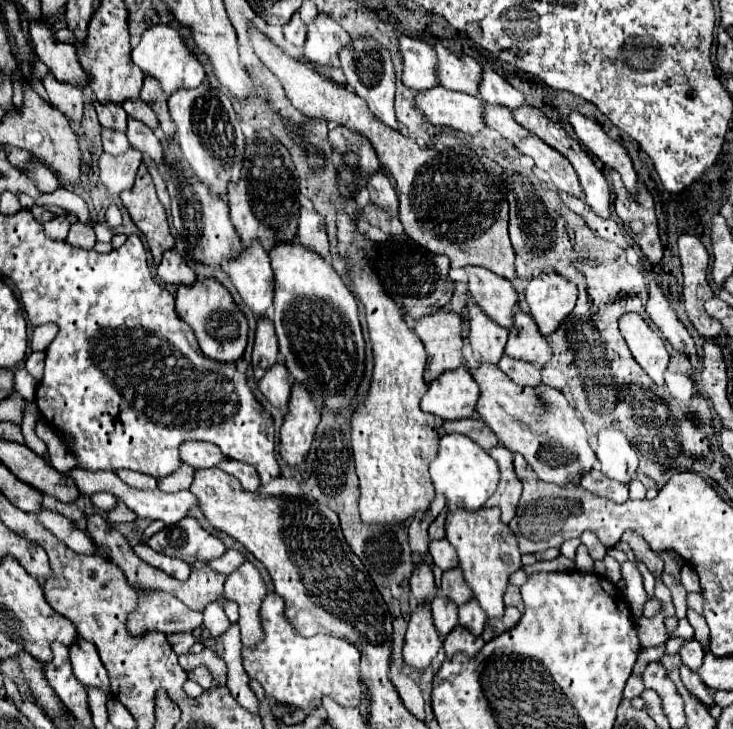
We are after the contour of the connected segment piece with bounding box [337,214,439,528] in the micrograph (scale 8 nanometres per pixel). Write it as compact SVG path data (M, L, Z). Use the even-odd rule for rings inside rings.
M347 214L337 216L337 238L339 238L339 254L347 258L347 264L351 266L353 272L353 286L367 310L367 326L369 326L369 336L373 342L373 358L375 358L375 368L373 368L373 380L371 380L371 390L365 398L365 402L355 410L351 418L351 436L353 436L353 460L355 460L355 470L359 476L359 512L363 524L383 524L383 526L405 526L417 512L429 510L435 490L429 480L429 462L435 458L435 452L439 448L439 420L419 408L419 400L427 392L427 384L423 380L423 370L427 362L425 348L421 340L415 336L411 328L407 328L403 320L401 308L383 292L379 278L371 272L371 264L367 262L371 254L375 252L373 242L361 236L357 230L359 218L349 218Z

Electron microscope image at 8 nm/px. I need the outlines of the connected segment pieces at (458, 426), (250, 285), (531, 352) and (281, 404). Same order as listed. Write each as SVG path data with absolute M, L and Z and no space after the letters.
M465 418L465 420L457 420L457 422L443 422L443 428L445 428L447 434L459 432L459 434L469 436L483 450L489 450L489 448L499 444L499 440L493 436L493 432L487 428L487 424L483 424L479 418Z
M259 242L241 250L241 254L229 262L229 278L253 316L257 320L267 318L273 304L273 270Z
M525 312L515 314L515 324L509 328L505 354L517 360L535 362L539 366L543 366L551 358L551 348L529 314Z
M275 364L259 382L259 390L275 408L287 408L291 398L291 378L283 364Z

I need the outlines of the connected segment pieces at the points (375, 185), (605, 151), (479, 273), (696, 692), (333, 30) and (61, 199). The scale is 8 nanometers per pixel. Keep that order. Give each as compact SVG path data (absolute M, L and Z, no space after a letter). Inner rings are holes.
M377 172L375 176L371 176L369 180L371 180L371 182L367 184L367 190L371 192L371 202L373 202L377 208L389 212L391 216L397 214L399 200L397 200L397 194L395 194L393 186L389 184L389 180L387 180L381 172Z
M571 110L569 122L575 128L575 134L581 140L581 144L591 154L595 154L605 166L615 168L621 174L621 178L625 182L625 188L631 194L635 194L635 190L637 190L637 174L635 174L633 166L631 166L631 158L627 154L627 150L623 148L623 144L613 140L613 138L609 138L597 122L585 118L579 110Z
M465 266L465 270L469 274L469 292L473 300L491 320L509 328L513 324L513 306L517 304L517 292L511 282L487 268Z
M681 666L681 682L683 682L683 686L685 686L693 696L697 696L703 704L713 706L713 698L709 696L707 686L705 686L705 684L699 680L699 676L697 676L693 670L689 670L687 666Z
M317 16L313 26L307 32L305 58L319 66L337 64L341 48L351 44L349 34L329 16Z
M59 188L51 194L43 194L35 200L35 204L39 204L39 206L61 206L61 208L67 208L73 214L77 214L77 218L81 222L89 222L89 210L87 210L85 200L81 196L69 192L67 188Z

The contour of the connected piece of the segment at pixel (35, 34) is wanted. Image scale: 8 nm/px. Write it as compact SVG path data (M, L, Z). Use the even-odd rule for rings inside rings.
M31 22L29 28L33 50L37 58L49 68L49 72L63 84L85 90L91 86L91 78L77 60L77 44L61 44L53 38L53 32L43 22Z

